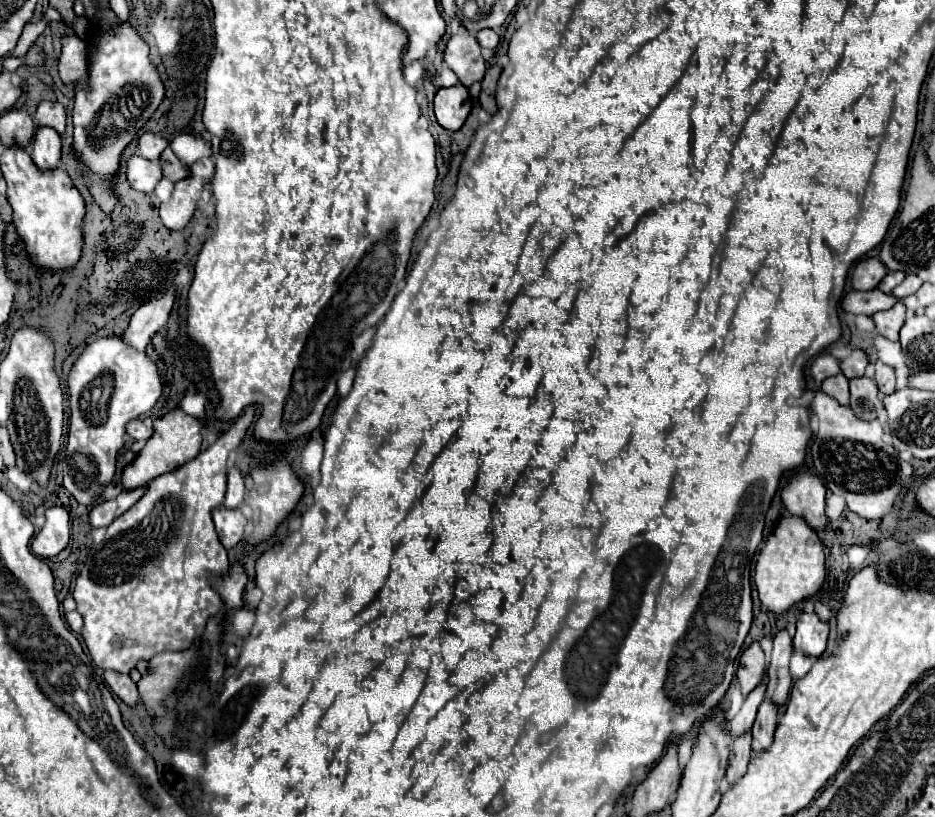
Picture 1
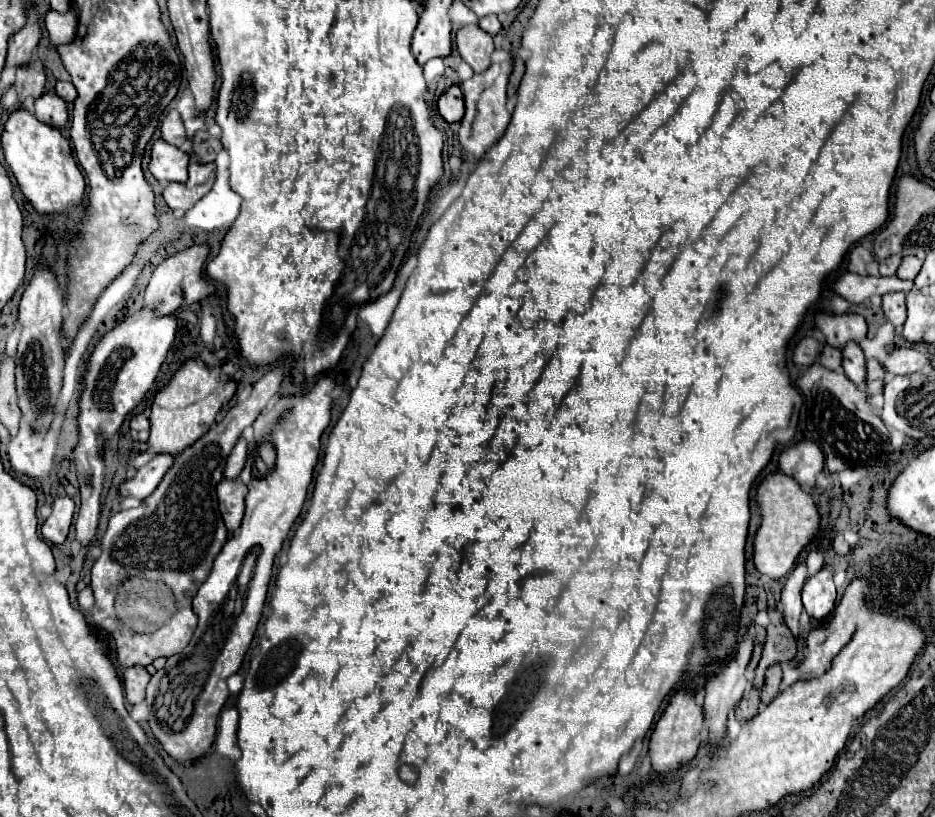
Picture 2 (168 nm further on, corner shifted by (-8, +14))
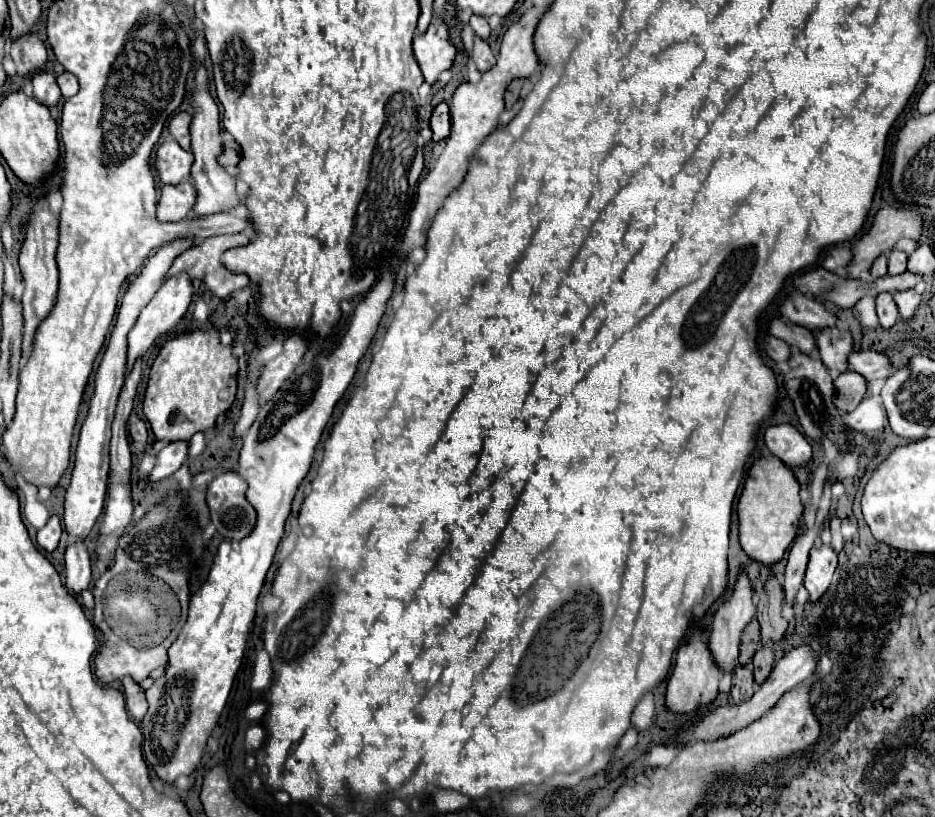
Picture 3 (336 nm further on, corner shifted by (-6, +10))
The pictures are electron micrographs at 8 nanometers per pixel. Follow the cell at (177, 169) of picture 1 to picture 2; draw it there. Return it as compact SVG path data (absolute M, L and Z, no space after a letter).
M199 130L191 142L193 142L195 152L201 154L201 160L203 162L215 162L217 154L223 150L221 140L219 138L213 138L207 130Z

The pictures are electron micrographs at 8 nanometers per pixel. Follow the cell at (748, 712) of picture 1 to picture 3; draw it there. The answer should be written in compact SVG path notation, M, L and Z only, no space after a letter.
M769 578L765 584L765 592L757 606L757 620L761 624L761 640L763 644L781 642L787 632L787 620L781 616L783 610L783 588L779 578Z

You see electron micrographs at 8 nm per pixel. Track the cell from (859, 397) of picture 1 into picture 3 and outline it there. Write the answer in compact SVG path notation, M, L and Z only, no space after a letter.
M829 328L815 334L819 344L819 354L823 364L827 364L829 370L835 370L839 374L849 370L849 354L853 352L853 338L849 330L843 328Z

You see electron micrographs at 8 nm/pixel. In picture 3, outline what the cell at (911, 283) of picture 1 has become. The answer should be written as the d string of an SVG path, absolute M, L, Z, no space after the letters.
M893 250L889 254L889 274L895 276L895 274L903 274L903 272L907 272L907 254L901 250Z

